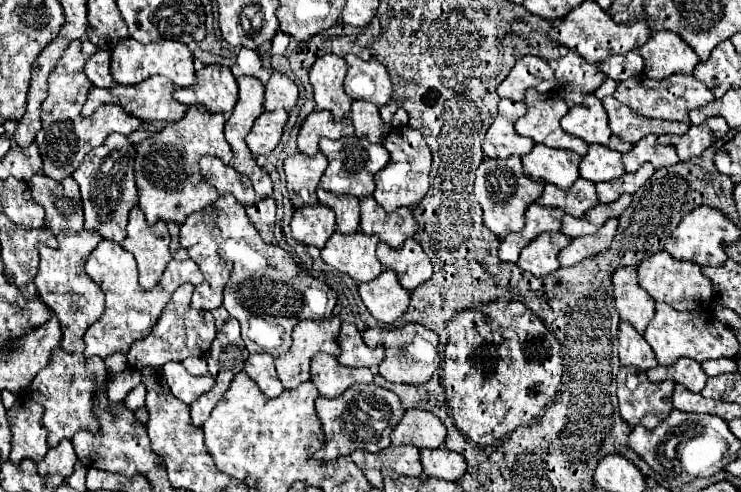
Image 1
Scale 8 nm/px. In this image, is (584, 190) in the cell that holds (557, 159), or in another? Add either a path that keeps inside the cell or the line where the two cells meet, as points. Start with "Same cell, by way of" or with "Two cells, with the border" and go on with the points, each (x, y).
Two cells, with the border (545, 183), (558, 186), (562, 189), (567, 189), (570, 188), (580, 177)

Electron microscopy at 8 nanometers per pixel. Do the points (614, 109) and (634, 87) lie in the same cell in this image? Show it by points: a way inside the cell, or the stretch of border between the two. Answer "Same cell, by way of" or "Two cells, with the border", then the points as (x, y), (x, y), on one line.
Two cells, with the border (613, 95), (621, 104), (628, 106), (639, 116), (690, 124)

